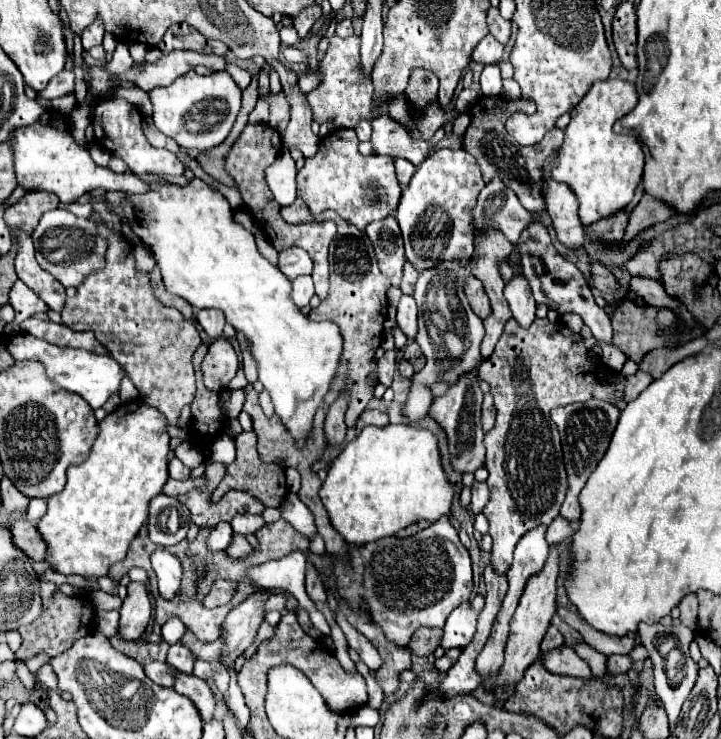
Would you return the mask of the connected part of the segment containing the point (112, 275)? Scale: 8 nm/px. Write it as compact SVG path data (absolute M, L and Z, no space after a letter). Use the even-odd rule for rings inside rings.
M102 222L98 232L108 238L106 268L90 274L76 288L76 296L64 304L62 320L72 330L92 330L98 342L108 348L110 356L130 376L142 400L158 408L176 426L180 410L194 400L192 354L202 342L200 332L192 320L184 320L178 310L154 298L148 274L136 270L132 248L120 234Z

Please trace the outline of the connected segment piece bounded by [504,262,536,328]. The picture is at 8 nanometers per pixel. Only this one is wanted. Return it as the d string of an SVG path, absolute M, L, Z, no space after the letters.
M512 262L510 266L514 270L514 276L510 278L510 282L506 282L504 296L510 304L512 316L518 320L520 326L528 328L536 318L536 302L530 294L530 284L526 282L526 276L522 274L522 266L518 262Z

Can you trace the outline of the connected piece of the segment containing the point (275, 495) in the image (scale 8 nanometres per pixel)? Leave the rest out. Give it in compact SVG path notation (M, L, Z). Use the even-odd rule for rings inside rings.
M240 432L236 438L236 460L228 466L228 472L224 480L218 484L214 494L210 496L210 502L218 502L228 490L244 490L252 494L258 502L262 502L266 508L278 508L280 502L286 498L288 488L286 488L286 476L284 468L278 464L264 464L256 452L256 434L254 432Z

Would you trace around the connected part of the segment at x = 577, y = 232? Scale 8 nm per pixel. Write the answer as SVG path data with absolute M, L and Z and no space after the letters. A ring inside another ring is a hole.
M554 158L546 160L546 180L548 180L548 194L546 194L546 208L552 218L554 230L558 240L568 250L578 250L584 244L584 228L578 218L578 200L574 198L572 190L566 184L550 180L550 166Z

